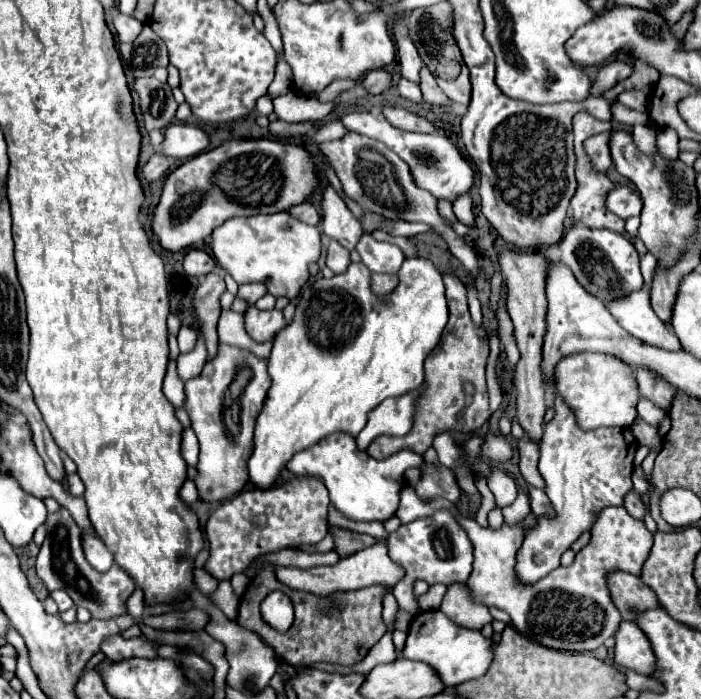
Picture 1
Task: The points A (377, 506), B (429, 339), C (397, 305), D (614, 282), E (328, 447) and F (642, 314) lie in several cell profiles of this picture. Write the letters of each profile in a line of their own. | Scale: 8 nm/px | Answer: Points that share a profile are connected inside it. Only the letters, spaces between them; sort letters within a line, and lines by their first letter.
A E
B C
D
F

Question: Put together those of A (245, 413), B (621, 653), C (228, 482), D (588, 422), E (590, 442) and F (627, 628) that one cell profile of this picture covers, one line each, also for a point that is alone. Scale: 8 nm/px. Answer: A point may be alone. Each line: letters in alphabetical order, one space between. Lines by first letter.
A C
B F
D
E

